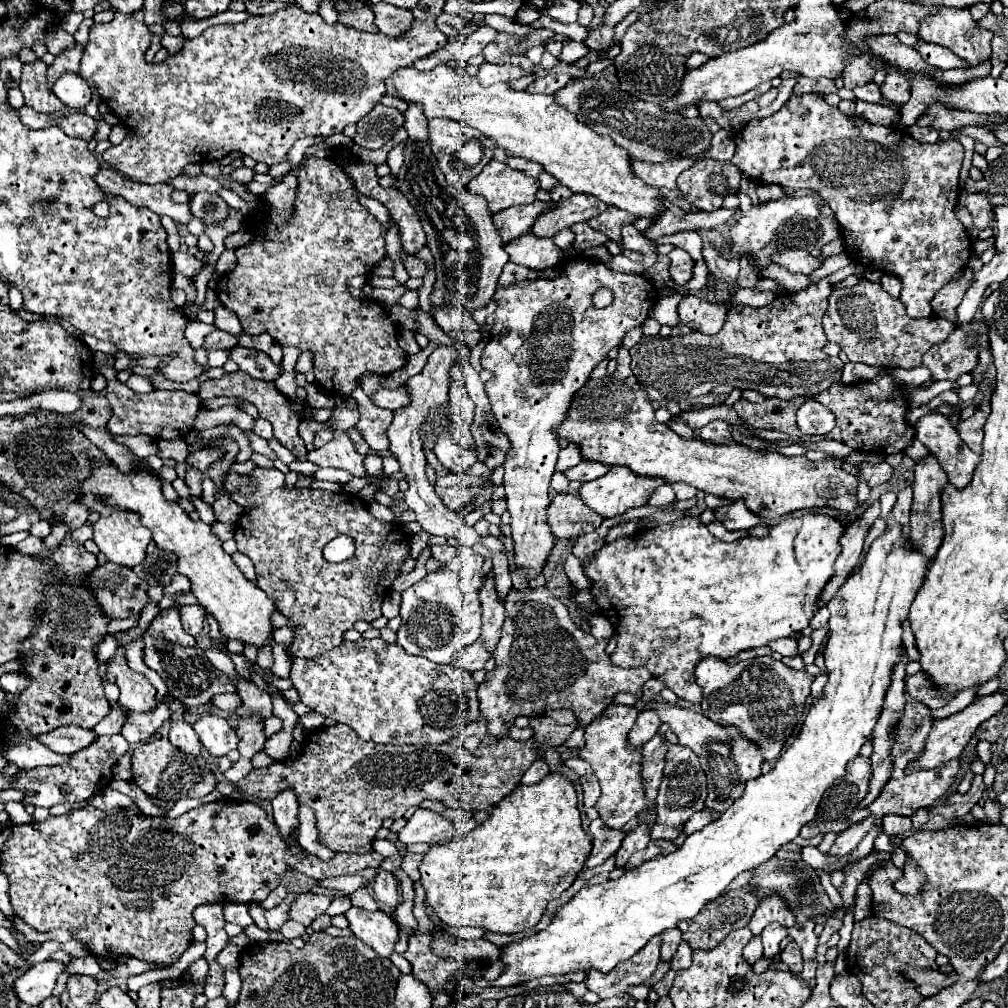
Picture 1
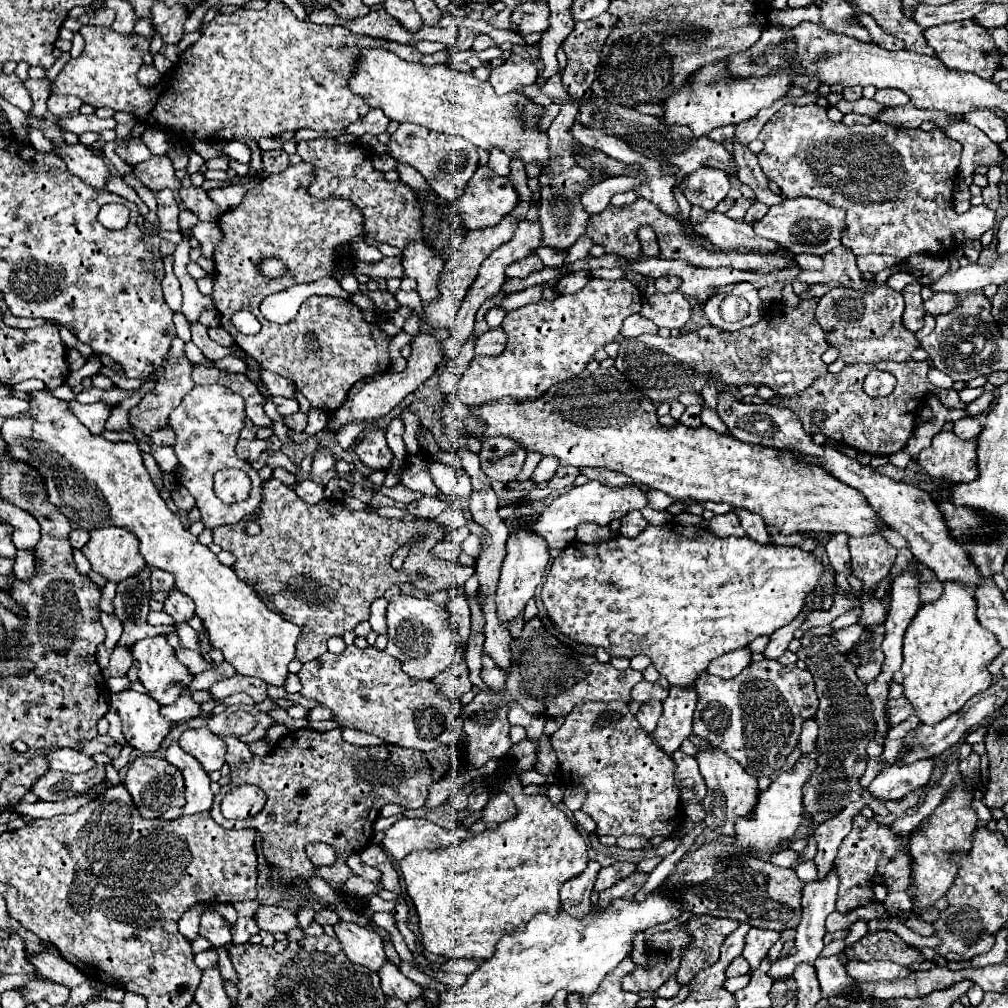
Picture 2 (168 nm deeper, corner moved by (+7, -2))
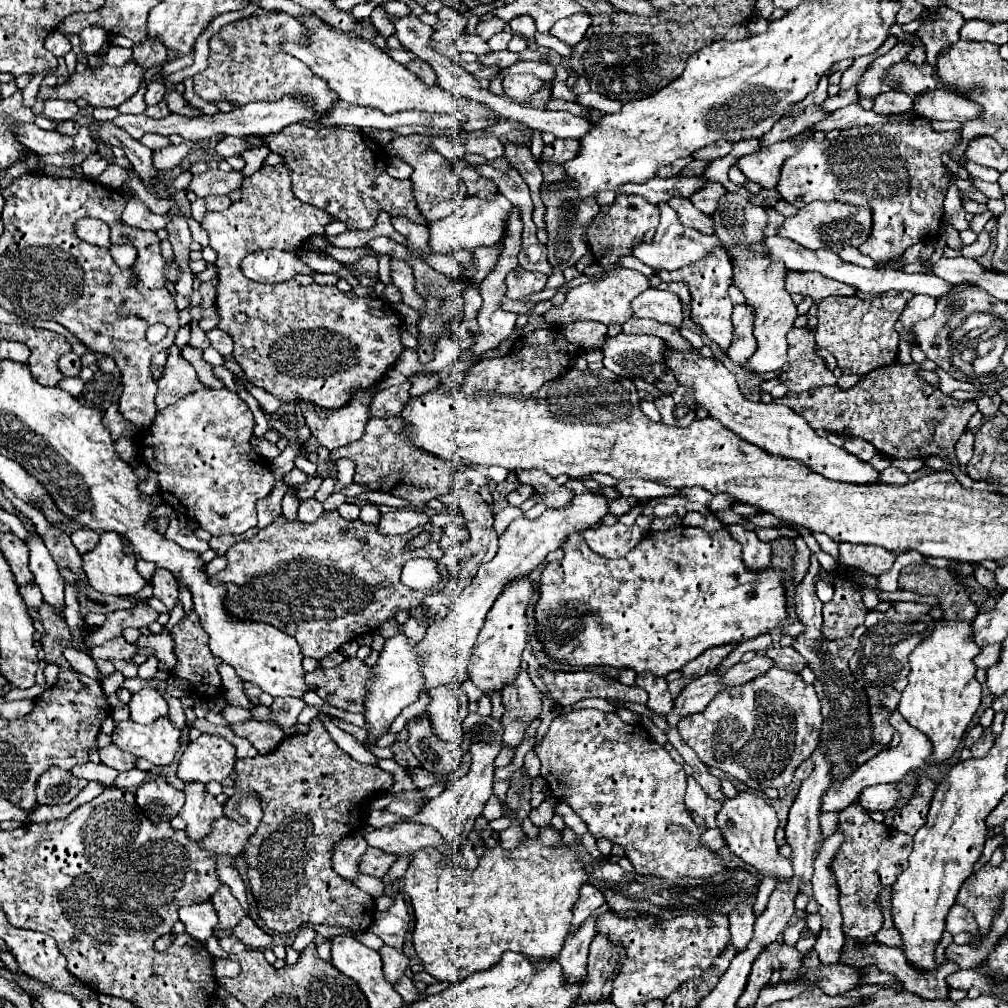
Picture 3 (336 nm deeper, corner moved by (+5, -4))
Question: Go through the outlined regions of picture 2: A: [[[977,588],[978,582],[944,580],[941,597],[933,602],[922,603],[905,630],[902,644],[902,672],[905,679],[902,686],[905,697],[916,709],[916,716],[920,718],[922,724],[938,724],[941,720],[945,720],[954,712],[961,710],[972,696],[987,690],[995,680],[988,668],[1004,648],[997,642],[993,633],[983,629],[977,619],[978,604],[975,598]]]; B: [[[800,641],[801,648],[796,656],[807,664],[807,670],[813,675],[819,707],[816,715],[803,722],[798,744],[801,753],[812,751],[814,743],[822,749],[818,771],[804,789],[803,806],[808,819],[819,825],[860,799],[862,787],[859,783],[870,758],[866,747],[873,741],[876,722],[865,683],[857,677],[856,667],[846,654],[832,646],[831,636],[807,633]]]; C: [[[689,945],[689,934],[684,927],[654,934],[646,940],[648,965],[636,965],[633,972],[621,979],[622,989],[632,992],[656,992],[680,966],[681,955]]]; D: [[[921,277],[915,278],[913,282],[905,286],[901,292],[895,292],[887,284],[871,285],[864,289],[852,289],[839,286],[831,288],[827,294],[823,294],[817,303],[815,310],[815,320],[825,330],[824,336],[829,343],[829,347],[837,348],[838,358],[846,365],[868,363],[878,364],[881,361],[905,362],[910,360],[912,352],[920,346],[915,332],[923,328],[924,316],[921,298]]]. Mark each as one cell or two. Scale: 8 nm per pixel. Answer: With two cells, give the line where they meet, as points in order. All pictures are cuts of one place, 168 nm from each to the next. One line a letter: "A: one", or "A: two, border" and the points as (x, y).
A: one
B: two, border (816, 715), (815, 718), (818, 726), (816, 742)
C: one
D: two, border (901, 292), (904, 303), (901, 321), (914, 333)

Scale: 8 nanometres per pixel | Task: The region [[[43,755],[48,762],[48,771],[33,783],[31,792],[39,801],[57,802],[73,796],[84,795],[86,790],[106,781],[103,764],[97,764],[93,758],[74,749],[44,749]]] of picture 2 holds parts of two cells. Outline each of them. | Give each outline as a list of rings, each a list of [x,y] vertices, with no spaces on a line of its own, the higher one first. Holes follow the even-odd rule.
[[[44,749],[48,770],[79,774],[87,772],[96,763],[93,758],[74,749]]]
[[[95,763],[87,772],[73,774],[48,770],[33,783],[31,792],[39,801],[57,802],[84,795],[86,790],[106,781],[105,766]]]

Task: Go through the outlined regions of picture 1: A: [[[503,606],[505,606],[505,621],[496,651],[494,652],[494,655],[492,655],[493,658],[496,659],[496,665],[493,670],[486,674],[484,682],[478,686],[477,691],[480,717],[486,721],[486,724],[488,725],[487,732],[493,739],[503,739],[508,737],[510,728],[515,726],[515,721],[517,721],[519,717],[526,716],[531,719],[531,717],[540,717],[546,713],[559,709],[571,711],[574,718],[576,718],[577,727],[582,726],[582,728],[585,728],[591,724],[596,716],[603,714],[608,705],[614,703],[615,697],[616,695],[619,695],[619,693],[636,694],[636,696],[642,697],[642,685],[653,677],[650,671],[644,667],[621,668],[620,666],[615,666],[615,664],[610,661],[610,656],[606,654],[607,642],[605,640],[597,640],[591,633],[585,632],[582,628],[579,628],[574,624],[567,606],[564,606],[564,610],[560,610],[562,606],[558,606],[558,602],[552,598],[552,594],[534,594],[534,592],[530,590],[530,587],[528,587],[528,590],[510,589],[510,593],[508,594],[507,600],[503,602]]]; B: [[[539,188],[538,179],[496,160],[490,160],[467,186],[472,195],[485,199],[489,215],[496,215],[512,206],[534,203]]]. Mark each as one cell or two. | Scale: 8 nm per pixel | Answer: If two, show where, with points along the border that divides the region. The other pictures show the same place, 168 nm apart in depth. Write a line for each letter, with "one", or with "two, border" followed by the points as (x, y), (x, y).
A: one
B: one

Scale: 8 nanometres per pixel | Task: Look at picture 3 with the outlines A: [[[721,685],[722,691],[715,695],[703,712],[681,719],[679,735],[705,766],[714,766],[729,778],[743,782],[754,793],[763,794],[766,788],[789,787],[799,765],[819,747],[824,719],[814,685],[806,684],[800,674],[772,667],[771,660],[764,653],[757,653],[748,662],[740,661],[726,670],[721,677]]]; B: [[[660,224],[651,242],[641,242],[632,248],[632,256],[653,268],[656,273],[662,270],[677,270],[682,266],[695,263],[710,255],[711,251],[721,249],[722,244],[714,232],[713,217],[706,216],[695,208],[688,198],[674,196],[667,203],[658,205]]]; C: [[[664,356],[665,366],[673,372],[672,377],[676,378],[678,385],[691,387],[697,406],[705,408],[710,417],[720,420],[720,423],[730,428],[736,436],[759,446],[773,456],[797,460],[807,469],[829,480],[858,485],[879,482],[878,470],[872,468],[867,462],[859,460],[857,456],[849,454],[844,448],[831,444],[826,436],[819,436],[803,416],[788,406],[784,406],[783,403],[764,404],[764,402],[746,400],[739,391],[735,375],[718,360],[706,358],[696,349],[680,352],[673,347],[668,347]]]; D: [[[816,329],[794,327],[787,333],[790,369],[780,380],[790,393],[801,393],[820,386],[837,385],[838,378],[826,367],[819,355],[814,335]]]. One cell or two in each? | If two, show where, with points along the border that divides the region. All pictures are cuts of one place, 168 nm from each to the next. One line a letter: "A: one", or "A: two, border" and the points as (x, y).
A: two, border (771, 667), (745, 683), (723, 688)
B: two, border (666, 204), (677, 213), (677, 218), (685, 226), (693, 227), (703, 234), (713, 235)
C: one
D: one

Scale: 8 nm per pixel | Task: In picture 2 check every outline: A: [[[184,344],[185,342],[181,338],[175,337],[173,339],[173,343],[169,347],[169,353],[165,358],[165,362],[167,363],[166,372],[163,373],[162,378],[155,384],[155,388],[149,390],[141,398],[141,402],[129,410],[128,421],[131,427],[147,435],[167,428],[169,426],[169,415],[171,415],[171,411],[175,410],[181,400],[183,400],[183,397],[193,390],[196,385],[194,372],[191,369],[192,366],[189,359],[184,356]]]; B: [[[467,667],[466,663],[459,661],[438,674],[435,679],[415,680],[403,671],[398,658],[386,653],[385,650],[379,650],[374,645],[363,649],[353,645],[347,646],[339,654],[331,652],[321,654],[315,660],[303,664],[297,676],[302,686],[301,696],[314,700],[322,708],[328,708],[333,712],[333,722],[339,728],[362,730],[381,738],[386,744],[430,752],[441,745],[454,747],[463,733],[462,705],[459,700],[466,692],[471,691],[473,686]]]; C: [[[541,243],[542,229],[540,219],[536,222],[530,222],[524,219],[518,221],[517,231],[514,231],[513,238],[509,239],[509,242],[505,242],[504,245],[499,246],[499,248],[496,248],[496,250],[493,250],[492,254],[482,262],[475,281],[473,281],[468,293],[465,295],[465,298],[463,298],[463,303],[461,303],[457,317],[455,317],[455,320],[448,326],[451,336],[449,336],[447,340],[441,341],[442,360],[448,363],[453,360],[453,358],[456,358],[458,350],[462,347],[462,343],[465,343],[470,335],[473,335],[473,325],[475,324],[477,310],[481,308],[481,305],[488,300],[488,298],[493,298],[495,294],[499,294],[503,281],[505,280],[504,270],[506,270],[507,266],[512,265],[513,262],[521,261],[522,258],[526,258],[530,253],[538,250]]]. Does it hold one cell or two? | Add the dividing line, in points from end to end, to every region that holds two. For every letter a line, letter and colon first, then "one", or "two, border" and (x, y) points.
A: one
B: two, border (434, 679), (433, 681), (440, 692), (451, 699), (458, 700)
C: one

